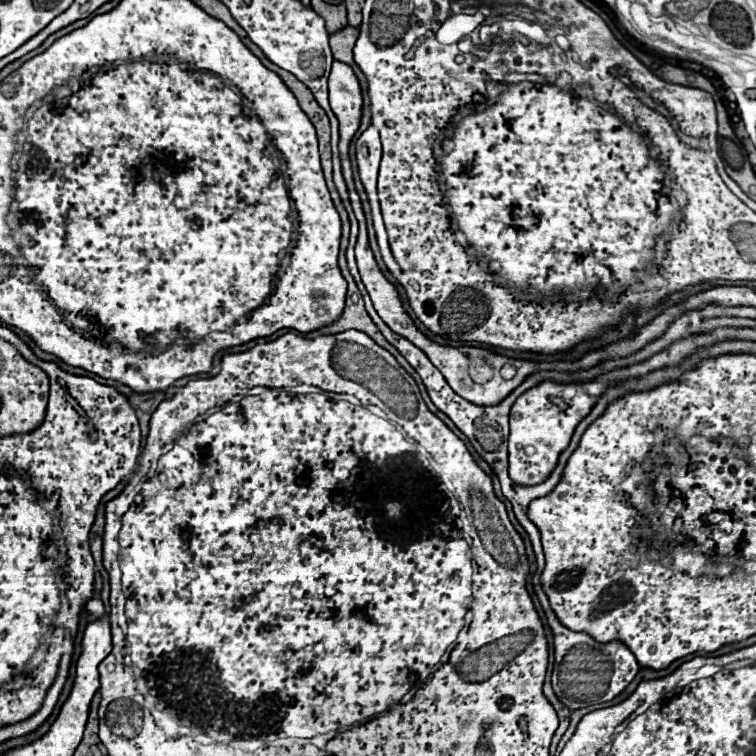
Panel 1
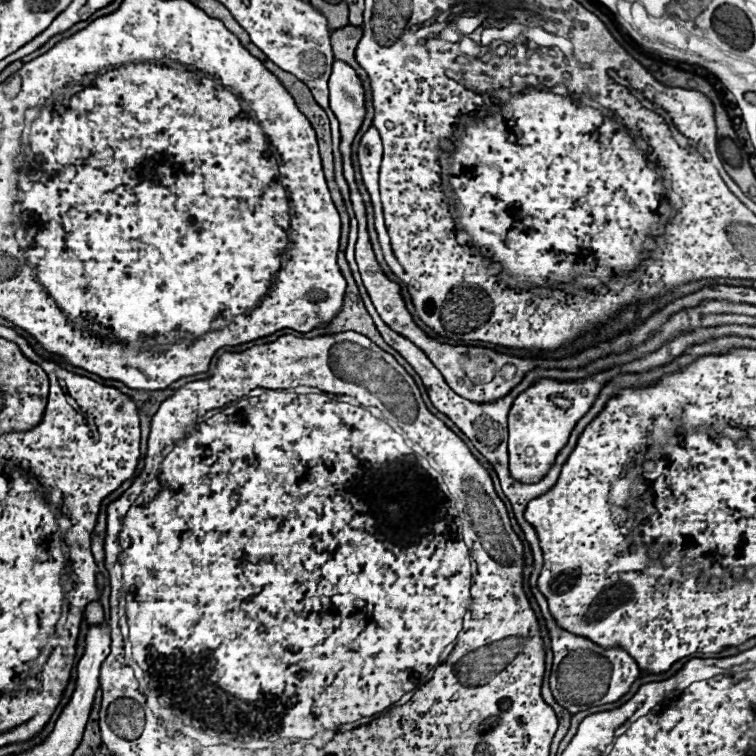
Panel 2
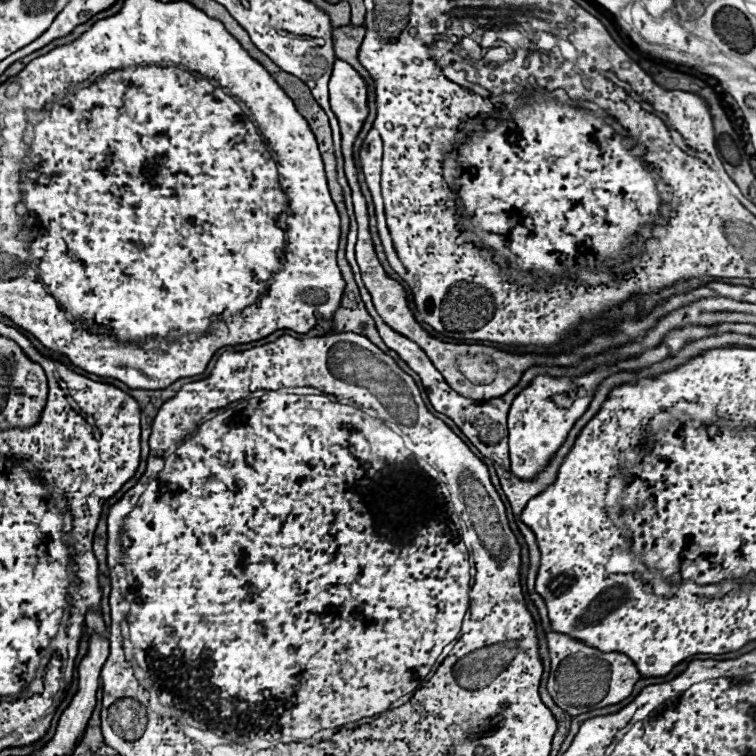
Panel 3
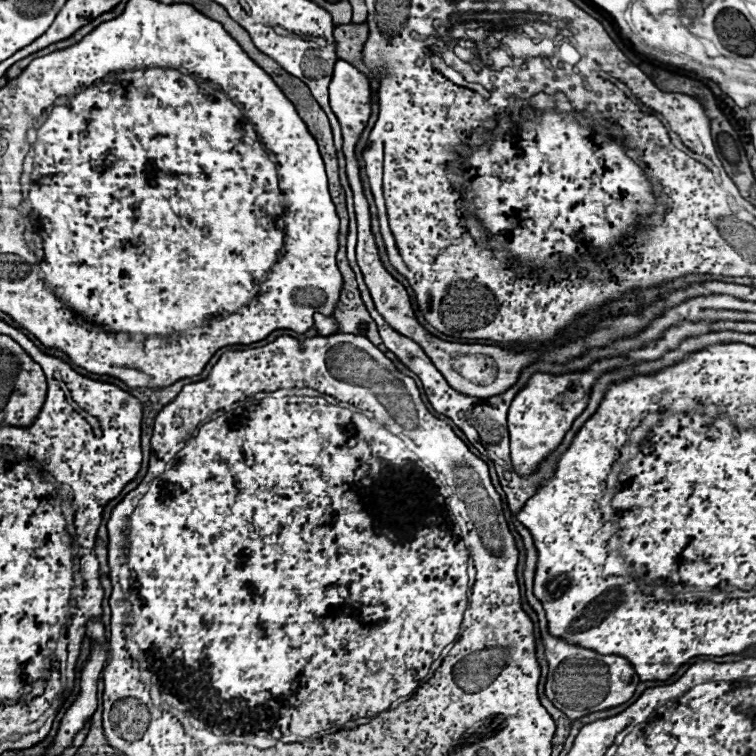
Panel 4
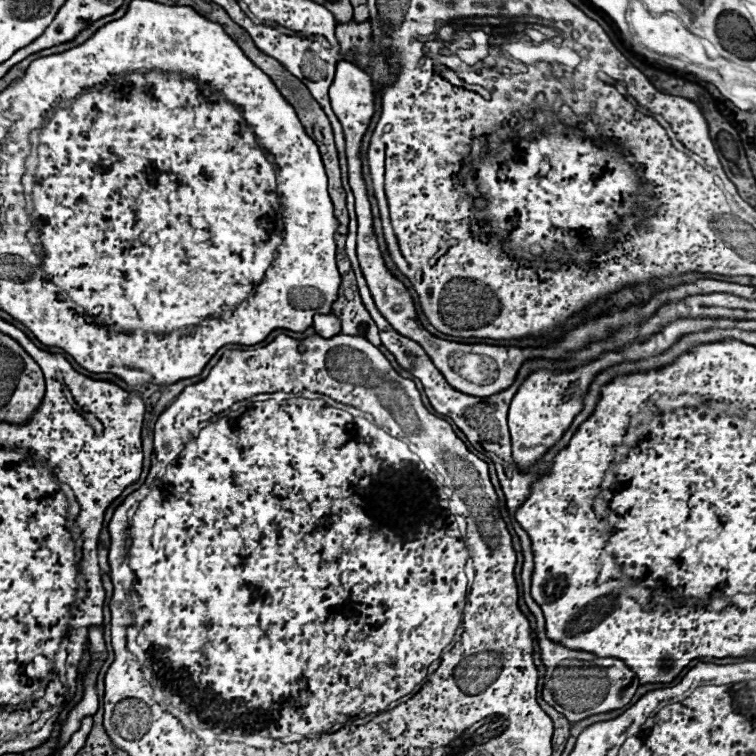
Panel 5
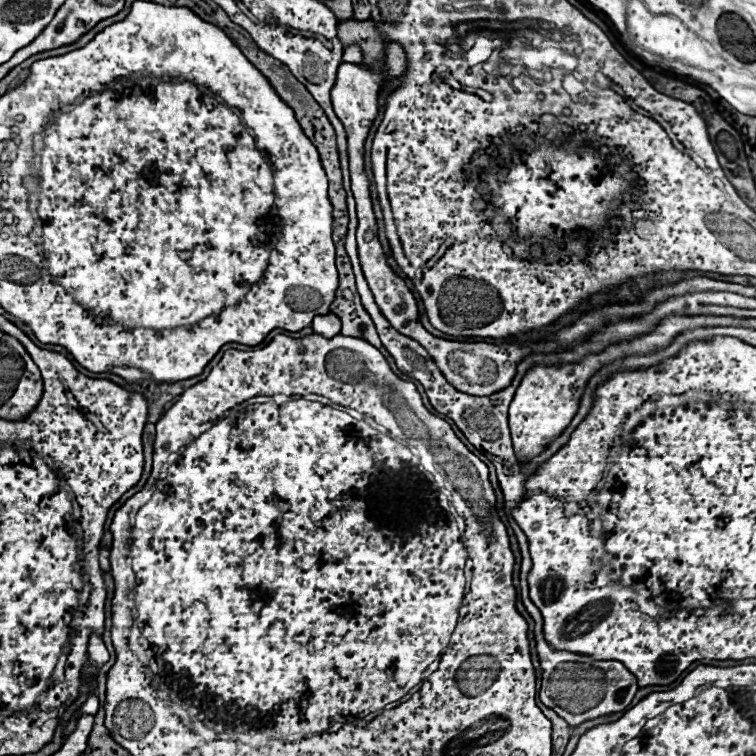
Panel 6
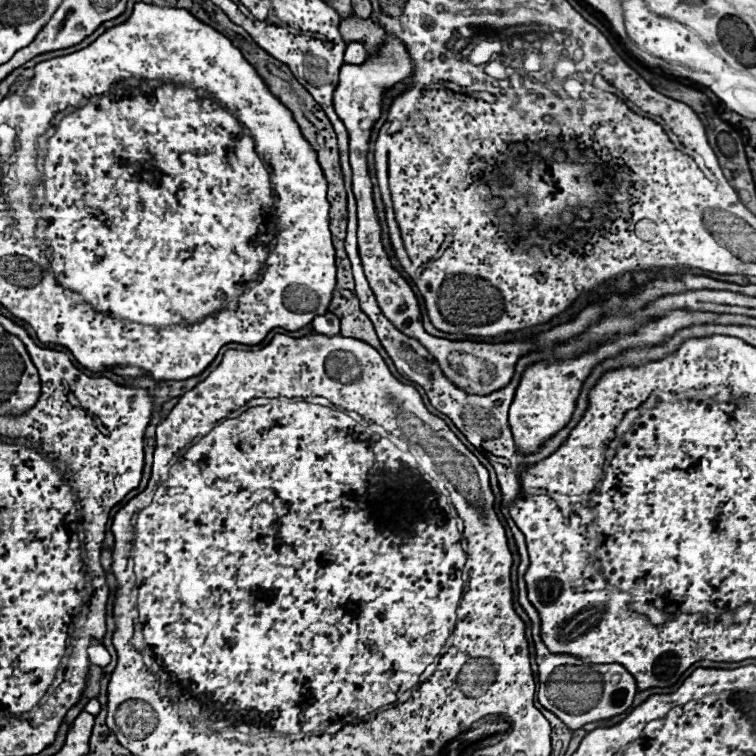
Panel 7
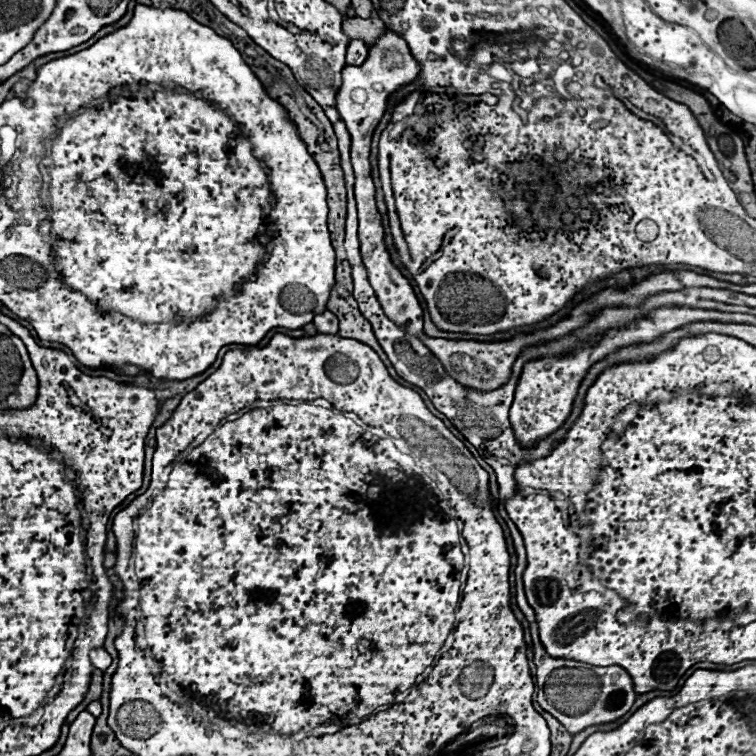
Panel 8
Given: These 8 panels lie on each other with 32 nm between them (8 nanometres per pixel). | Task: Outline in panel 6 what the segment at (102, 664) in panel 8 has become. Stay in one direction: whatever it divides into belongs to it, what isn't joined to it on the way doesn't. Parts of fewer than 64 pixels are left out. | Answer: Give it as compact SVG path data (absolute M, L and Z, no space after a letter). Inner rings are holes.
M92 634L92 636L90 636L88 654L90 654L90 660L92 660L94 664L104 664L104 662L108 662L110 656L108 656L108 650L106 650L100 634Z

